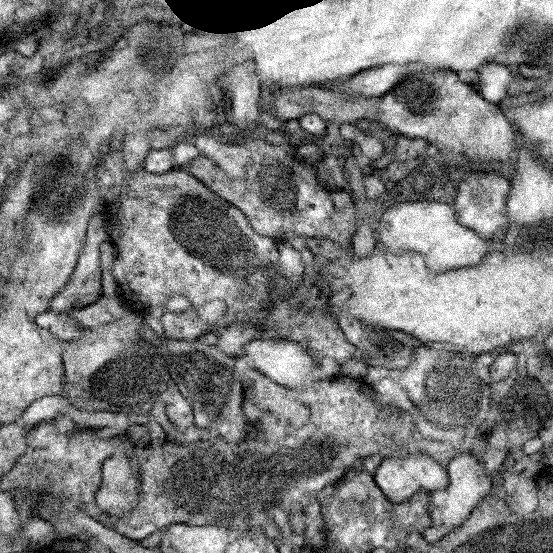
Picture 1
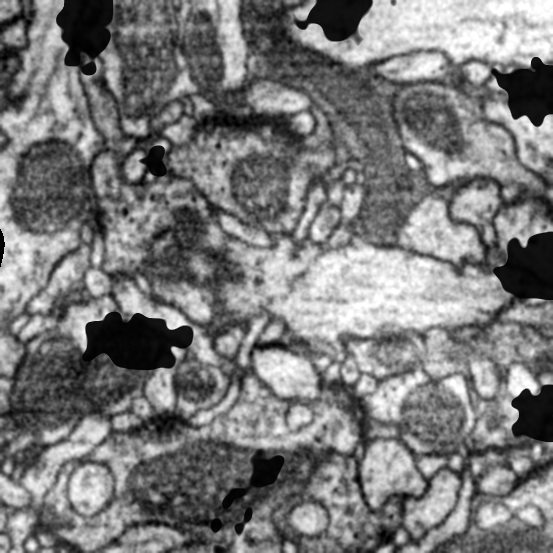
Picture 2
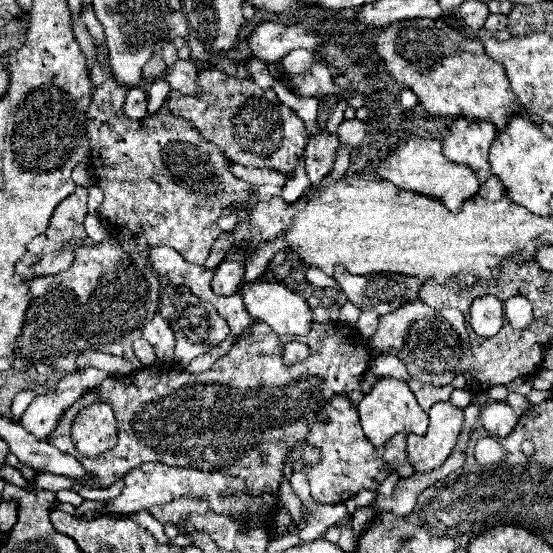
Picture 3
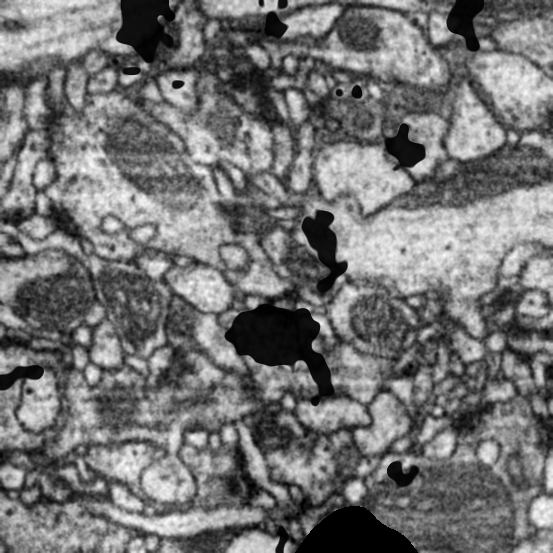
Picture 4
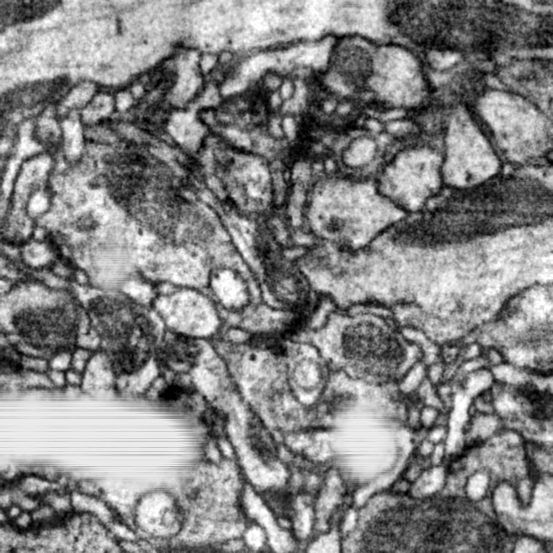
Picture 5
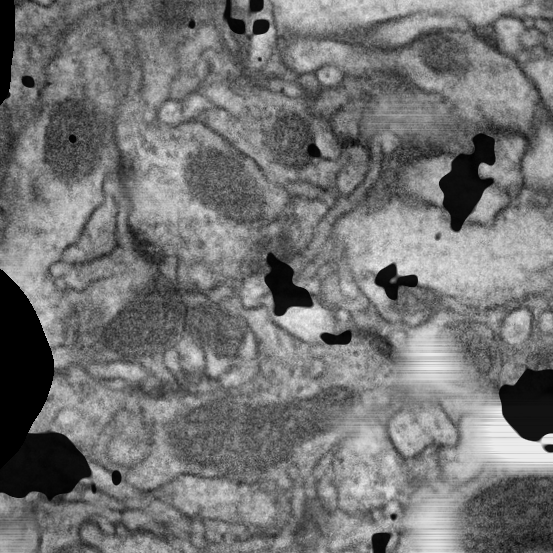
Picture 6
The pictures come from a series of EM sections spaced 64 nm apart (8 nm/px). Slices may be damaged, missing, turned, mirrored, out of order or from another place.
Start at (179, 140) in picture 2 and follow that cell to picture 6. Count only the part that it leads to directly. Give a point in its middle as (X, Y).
(219, 94)

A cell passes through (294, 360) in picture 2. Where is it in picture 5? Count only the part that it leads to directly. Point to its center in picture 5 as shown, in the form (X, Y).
(188, 312)

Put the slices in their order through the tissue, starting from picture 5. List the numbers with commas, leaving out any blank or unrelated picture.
5, 4, 1, 6, 3, 2

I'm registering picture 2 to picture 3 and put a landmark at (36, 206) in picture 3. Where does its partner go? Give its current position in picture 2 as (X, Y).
(39, 263)

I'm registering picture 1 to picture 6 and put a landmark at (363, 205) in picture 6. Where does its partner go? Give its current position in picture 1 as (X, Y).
(348, 252)

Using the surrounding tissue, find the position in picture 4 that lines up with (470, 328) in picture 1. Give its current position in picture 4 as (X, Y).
(400, 270)

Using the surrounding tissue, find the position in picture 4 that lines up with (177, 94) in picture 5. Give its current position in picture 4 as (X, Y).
(180, 64)

